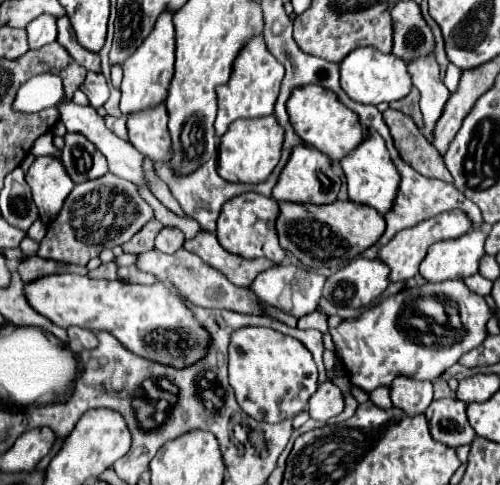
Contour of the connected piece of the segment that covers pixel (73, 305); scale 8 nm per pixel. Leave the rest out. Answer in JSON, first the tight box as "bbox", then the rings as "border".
{"bbox":[25,274,211,368],"border":[[[55,274],[55,276],[45,276],[43,280],[35,280],[35,284],[25,284],[25,288],[27,288],[27,300],[31,300],[31,306],[39,314],[49,318],[53,324],[57,324],[59,328],[79,326],[91,332],[109,332],[129,352],[173,368],[187,368],[203,360],[203,356],[207,356],[211,334],[203,328],[203,324],[195,320],[193,312],[187,308],[187,300],[179,296],[179,292],[175,292],[173,284],[155,282],[151,286],[143,286],[143,284],[129,284],[121,280],[113,280],[113,282],[95,280],[79,274]]]}

